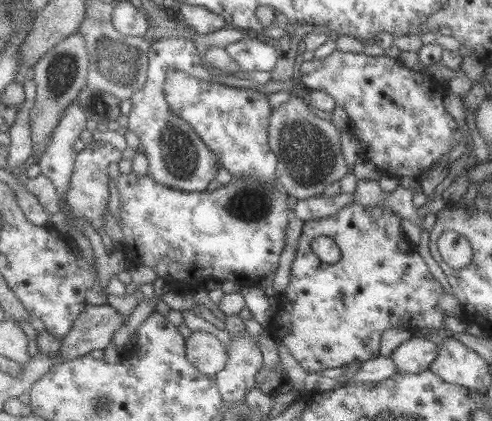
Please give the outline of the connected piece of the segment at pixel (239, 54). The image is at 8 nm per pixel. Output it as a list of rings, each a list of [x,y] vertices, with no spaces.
[[[253,33],[229,44],[227,53],[238,63],[241,70],[272,72],[277,63],[277,50],[267,42],[256,39]]]

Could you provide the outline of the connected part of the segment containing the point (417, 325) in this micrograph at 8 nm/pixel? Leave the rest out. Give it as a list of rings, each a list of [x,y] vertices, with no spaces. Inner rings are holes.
[[[351,203],[336,215],[304,223],[302,236],[291,265],[289,285],[277,294],[278,308],[267,327],[274,340],[285,344],[291,355],[306,372],[341,368],[358,360],[364,363],[379,356],[382,333],[391,328],[404,330],[446,330],[446,312],[439,307],[438,298],[444,294],[440,282],[430,273],[417,245],[406,236],[401,218],[386,207]],[[320,236],[328,236],[341,250],[338,262],[322,262],[311,244]]]

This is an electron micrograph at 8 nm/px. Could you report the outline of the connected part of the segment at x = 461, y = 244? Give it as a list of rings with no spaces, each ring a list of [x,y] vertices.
[[[443,232],[436,245],[441,258],[453,269],[466,268],[473,259],[470,241],[454,232]]]

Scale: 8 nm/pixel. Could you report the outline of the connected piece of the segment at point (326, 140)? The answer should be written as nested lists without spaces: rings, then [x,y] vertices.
[[[291,94],[286,104],[274,108],[269,119],[269,146],[278,159],[276,182],[284,192],[305,199],[322,195],[329,184],[339,181],[349,171],[342,154],[341,135],[332,121],[318,118],[296,94]]]

